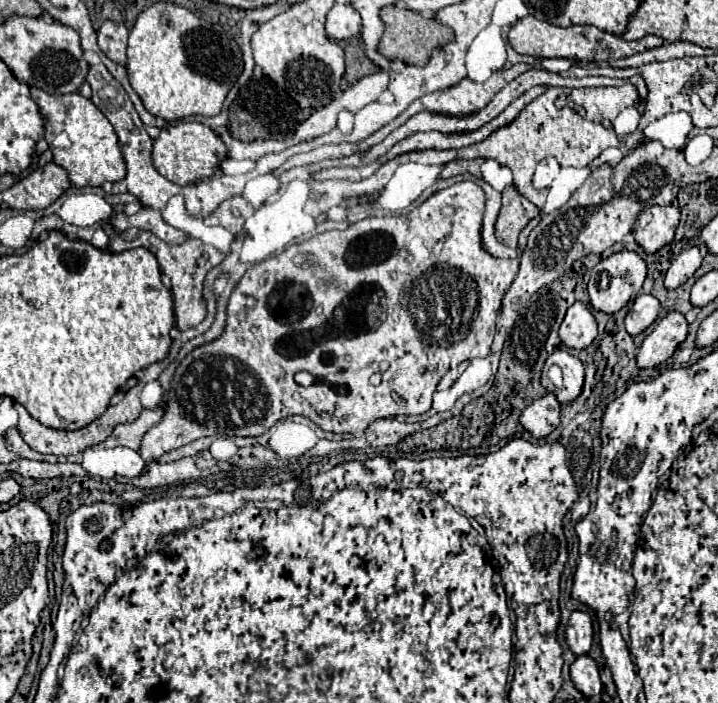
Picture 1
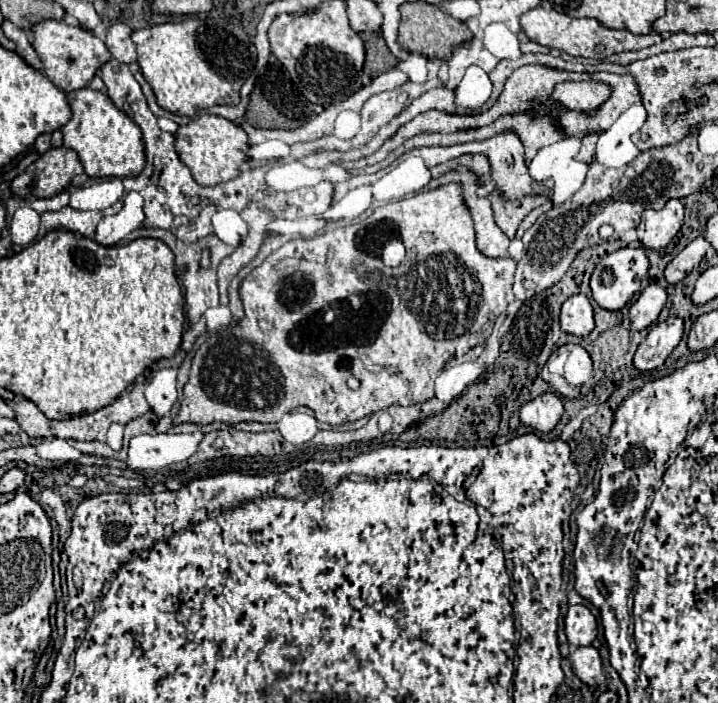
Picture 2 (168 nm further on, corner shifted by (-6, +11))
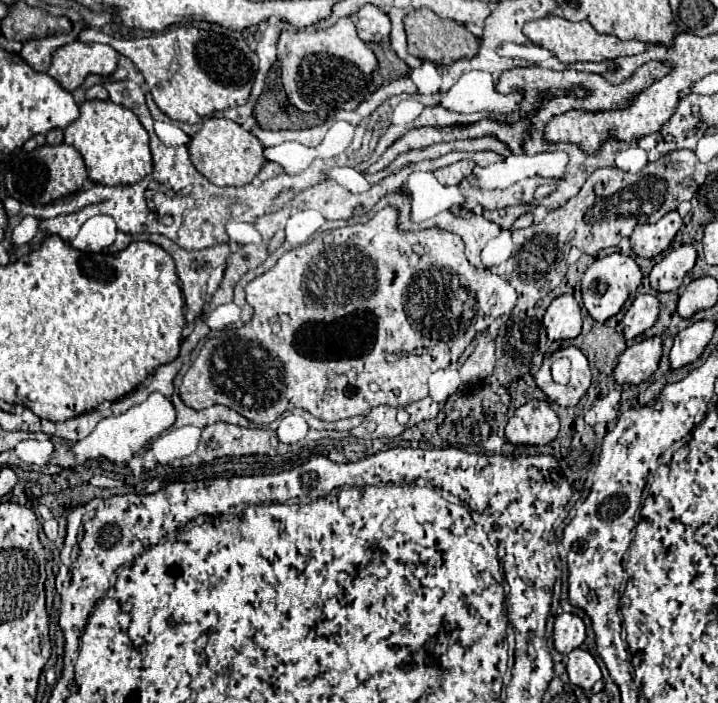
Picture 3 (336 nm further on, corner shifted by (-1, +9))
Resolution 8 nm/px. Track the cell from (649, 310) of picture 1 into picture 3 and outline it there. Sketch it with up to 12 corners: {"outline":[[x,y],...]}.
{"outline":[[639,294],[623,316],[623,336],[633,340],[659,316],[659,300]]}

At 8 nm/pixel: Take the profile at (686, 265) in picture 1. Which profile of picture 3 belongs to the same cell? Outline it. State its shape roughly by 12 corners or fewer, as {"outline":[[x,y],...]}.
{"outline":[[691,244],[671,250],[649,274],[655,292],[671,292],[695,266]]}

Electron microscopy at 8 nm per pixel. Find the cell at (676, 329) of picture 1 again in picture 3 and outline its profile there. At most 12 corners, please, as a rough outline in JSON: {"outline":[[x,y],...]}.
{"outline":[[661,338],[629,346],[613,370],[617,384],[637,386],[657,370]]}

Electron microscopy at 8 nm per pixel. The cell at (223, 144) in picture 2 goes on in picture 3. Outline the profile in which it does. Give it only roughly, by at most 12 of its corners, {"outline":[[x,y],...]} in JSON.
{"outline":[[209,118],[191,162],[217,186],[245,186],[267,162],[257,136]]}

